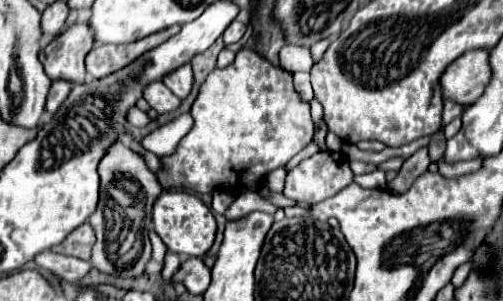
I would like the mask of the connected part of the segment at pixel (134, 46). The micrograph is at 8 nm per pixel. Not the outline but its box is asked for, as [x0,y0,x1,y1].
[87,26,181,78]

